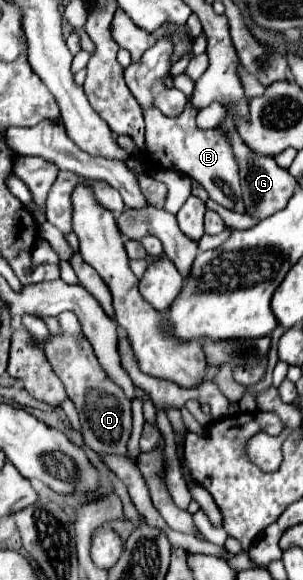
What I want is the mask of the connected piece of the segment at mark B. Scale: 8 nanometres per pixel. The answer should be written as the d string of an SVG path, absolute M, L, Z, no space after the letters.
M187 103L181 117L171 119L165 117L157 107L149 107L143 111L145 117L145 139L147 139L147 155L153 167L161 169L175 169L189 177L195 177L203 189L207 191L209 199L219 203L225 209L245 213L245 205L241 199L241 183L235 157L231 153L231 145L223 137L221 131L209 129L199 131L195 125L197 111Z

